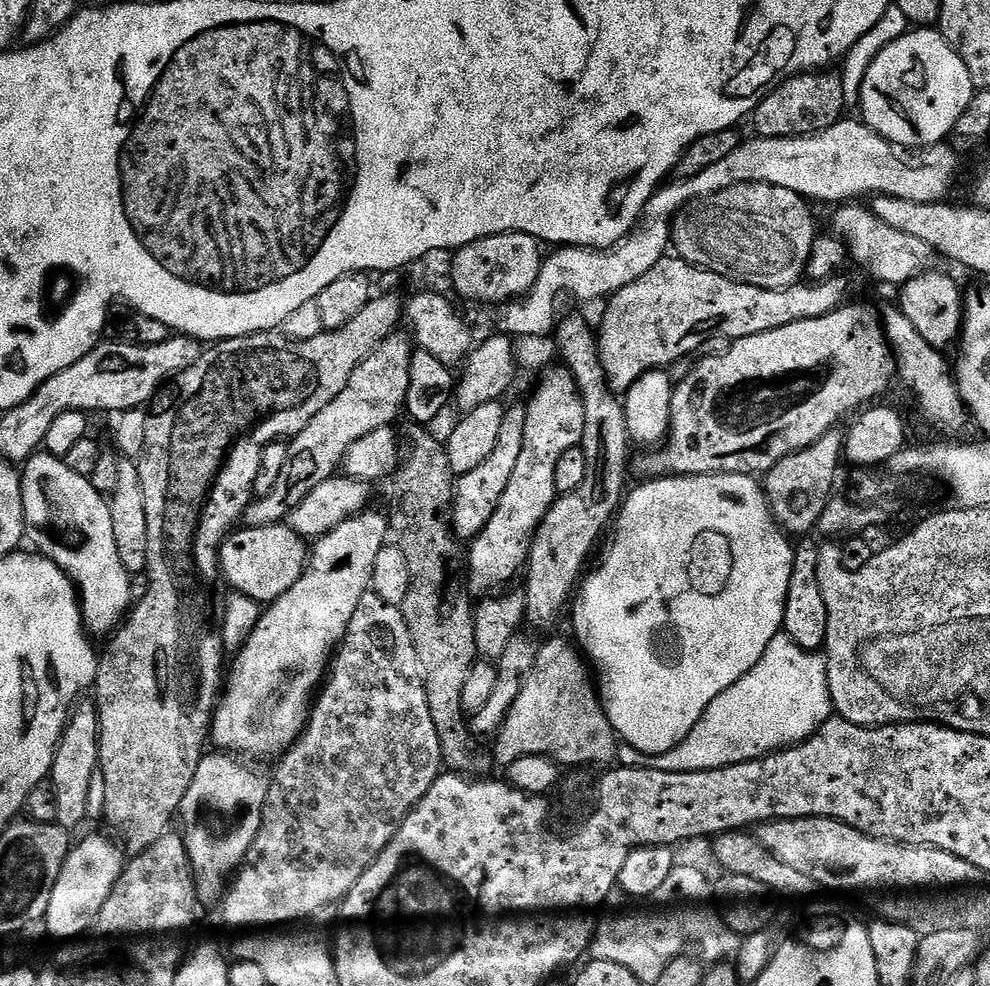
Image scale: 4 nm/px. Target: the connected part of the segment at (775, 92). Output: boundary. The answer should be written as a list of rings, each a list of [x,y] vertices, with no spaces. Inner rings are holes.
[[[820,70],[815,74],[789,76],[783,84],[772,89],[760,101],[754,113],[756,120],[755,135],[760,138],[790,138],[791,136],[812,136],[815,132],[825,132],[834,126],[845,115],[846,107],[843,100],[843,82],[841,77],[832,70]]]

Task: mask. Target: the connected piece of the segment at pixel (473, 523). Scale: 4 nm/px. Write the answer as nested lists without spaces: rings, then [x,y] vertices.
[[[509,407],[502,418],[502,426],[498,429],[498,442],[494,442],[494,450],[482,466],[470,470],[470,474],[456,476],[454,480],[454,499],[452,502],[452,531],[461,541],[471,542],[476,535],[494,518],[494,510],[498,510],[498,502],[502,502],[502,494],[506,486],[510,486],[510,474],[514,474],[514,466],[518,462],[518,454],[522,454],[522,438],[526,434],[527,407]]]

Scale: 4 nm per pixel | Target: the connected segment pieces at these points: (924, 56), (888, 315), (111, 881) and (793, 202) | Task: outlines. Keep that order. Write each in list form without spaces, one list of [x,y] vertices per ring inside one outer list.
[[[916,28],[886,46],[871,62],[862,82],[858,112],[863,123],[890,143],[923,150],[934,144],[943,144],[949,139],[948,135],[953,135],[958,118],[962,118],[966,106],[970,106],[973,91],[966,62],[962,62],[962,58],[948,45],[944,35],[932,28]]]
[[[892,306],[882,312],[884,335],[888,338],[888,346],[892,350],[892,357],[896,359],[896,370],[899,379],[904,379],[904,384],[916,395],[920,408],[925,416],[936,426],[940,432],[945,432],[945,437],[956,438],[959,432],[970,428],[970,413],[964,405],[964,399],[960,397],[960,391],[956,385],[953,365],[947,360],[943,351],[937,350],[914,330],[910,318],[900,311],[899,307]]]
[[[88,836],[81,844],[79,841],[68,853],[66,862],[62,866],[62,874],[58,874],[58,882],[54,882],[54,894],[50,894],[50,906],[42,921],[49,937],[53,936],[56,940],[64,940],[60,942],[72,942],[83,937],[91,929],[102,906],[106,906],[106,898],[110,898],[110,890],[114,890],[118,878],[124,872],[126,855],[124,856],[125,849],[121,848],[104,836]]]
[[[739,184],[733,188],[722,190],[718,194],[707,197],[695,206],[689,207],[687,211],[676,217],[672,221],[672,244],[674,252],[679,259],[684,260],[688,264],[694,264],[698,268],[704,268],[708,272],[717,272],[723,276],[729,276],[732,280],[738,280],[746,284],[753,284],[759,288],[790,288],[794,284],[801,283],[802,277],[805,275],[808,259],[811,257],[811,247],[818,237],[816,224],[812,221],[812,212],[809,201],[800,196],[794,190],[786,190],[782,186],[770,186],[769,184]]]

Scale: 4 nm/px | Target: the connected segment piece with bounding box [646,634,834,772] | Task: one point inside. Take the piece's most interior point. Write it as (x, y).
(786, 698)

